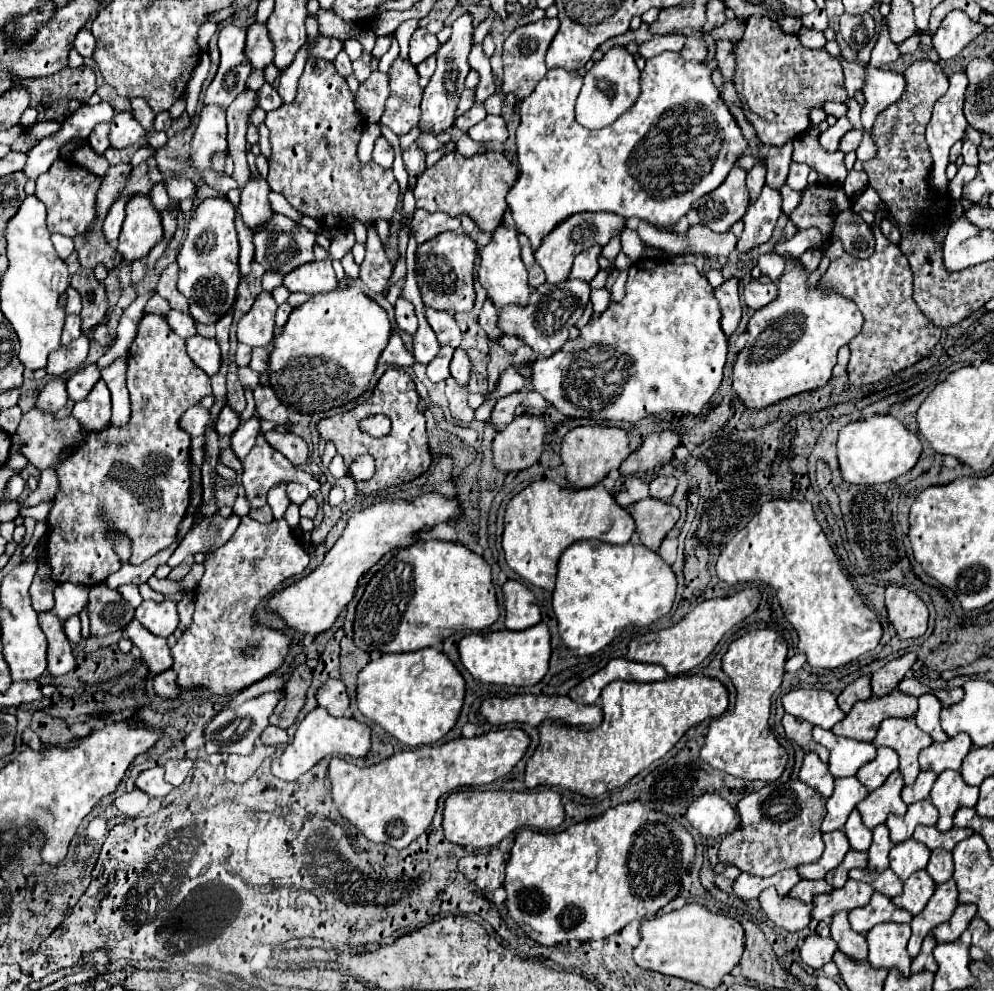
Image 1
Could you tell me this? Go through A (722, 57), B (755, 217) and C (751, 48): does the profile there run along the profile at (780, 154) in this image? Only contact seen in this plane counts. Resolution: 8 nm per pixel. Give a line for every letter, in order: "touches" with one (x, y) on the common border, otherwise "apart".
A: apart
B: touches (772, 186)
C: touches (779, 145)

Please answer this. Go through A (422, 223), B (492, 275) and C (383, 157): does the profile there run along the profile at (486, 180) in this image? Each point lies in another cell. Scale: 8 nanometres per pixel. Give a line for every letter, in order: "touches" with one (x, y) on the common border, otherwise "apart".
A: touches (438, 211)
B: touches (497, 226)
C: apart

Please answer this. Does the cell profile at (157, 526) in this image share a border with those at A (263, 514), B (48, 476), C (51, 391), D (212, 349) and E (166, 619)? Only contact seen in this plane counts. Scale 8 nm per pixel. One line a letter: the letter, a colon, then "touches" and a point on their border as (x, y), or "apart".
A: apart
B: touches (58, 479)
C: touches (43, 411)
D: touches (193, 362)
E: apart

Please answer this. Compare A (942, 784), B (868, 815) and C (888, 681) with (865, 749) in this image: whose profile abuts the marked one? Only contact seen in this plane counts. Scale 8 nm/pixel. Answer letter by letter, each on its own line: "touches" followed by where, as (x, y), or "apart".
A: apart
B: apart
C: apart

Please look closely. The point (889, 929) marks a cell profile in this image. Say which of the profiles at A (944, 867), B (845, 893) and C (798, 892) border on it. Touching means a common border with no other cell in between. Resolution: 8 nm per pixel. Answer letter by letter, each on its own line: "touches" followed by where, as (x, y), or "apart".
A: apart
B: apart
C: apart

